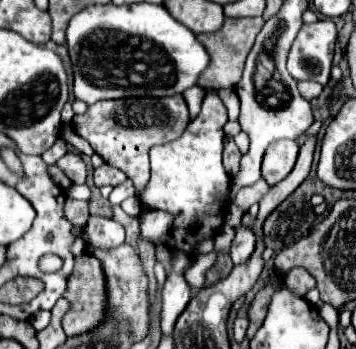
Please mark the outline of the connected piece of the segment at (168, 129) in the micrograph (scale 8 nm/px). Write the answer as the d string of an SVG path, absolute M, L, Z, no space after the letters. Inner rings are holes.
M183 96L103 100L91 104L85 114L77 114L73 118L73 130L85 138L107 164L127 174L135 186L137 198L141 198L149 180L149 148L177 140L187 124L189 110Z

